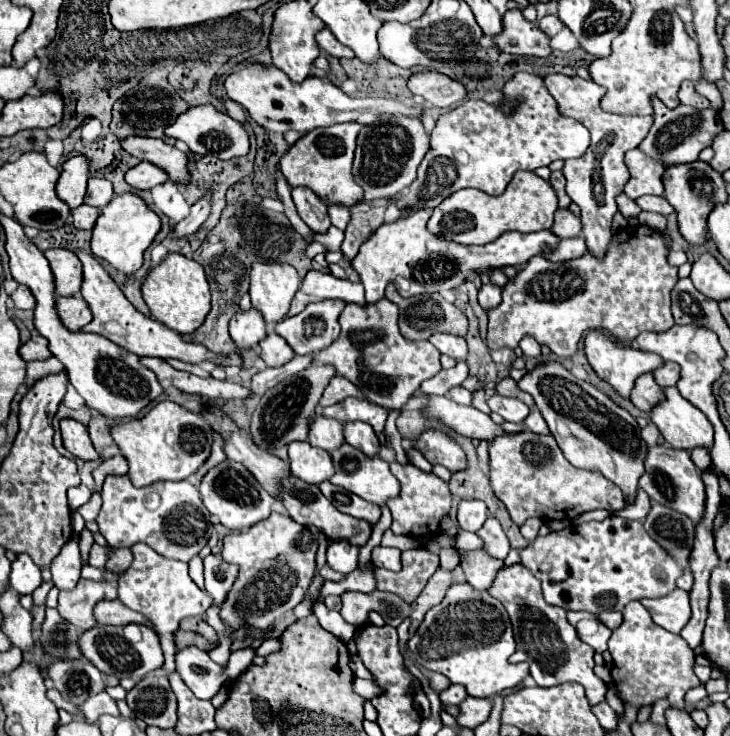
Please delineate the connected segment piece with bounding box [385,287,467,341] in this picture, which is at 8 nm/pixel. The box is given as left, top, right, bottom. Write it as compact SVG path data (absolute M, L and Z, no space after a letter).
M387 287L385 297L393 303L397 303L399 307L399 329L401 335L405 339L411 341L421 341L421 339L429 339L429 335L441 331L441 333L453 333L453 335L465 335L467 333L467 317L451 303L447 303L439 293L433 295L417 295L417 297L409 297L403 299L395 287Z

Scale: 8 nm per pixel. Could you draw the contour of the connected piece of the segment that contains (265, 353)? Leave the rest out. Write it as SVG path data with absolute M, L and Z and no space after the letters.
M273 331L259 343L259 347L261 359L267 363L267 367L281 367L295 357L293 349L289 349L289 345Z

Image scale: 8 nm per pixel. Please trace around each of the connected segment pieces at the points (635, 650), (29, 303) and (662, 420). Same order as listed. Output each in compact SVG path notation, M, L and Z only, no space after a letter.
M633 601L623 609L623 623L609 637L609 653L613 655L611 675L615 679L617 697L637 711L643 705L653 705L661 699L667 699L673 709L683 709L685 693L701 685L693 671L695 655L691 647L681 635L673 635L655 625L639 601Z
M19 285L17 291L11 295L11 299L17 309L35 309L35 297L25 285Z
M675 387L665 389L665 397L667 399L651 411L651 421L657 425L663 439L675 449L709 449L713 445L713 425L709 419L685 401Z

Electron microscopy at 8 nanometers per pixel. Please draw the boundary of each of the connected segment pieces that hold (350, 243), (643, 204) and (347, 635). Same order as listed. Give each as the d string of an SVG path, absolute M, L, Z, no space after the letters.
M375 205L367 211L351 215L351 221L345 229L345 239L341 245L341 251L347 261L351 261L359 253L359 247L383 225L383 215L385 215L385 207L381 205Z
M643 195L635 201L643 211L653 211L653 213L661 213L661 215L671 215L673 207L669 205L669 201L665 197L657 197L657 195Z
M317 603L313 611L315 611L315 615L317 615L317 619L319 619L319 625L321 625L323 629L327 629L327 631L333 633L335 637L339 637L343 643L349 643L349 641L353 639L355 627L353 627L353 625L347 625L339 613L329 611L323 603Z

